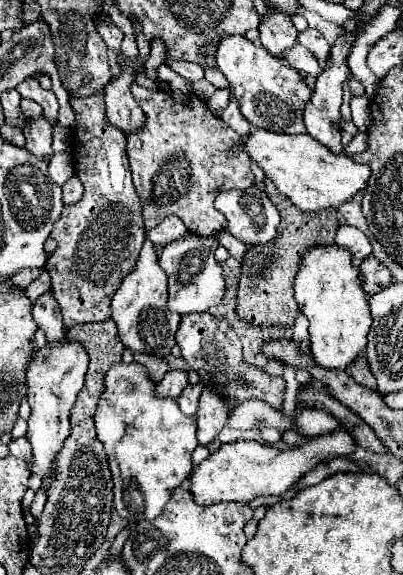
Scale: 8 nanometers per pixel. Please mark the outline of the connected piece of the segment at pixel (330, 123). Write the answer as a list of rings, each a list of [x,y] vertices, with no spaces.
[[[347,22],[343,28],[345,28],[345,38],[337,42],[335,48],[331,48],[331,54],[329,54],[329,60],[327,60],[327,66],[325,70],[317,76],[317,82],[315,82],[315,90],[307,102],[307,108],[305,108],[305,126],[307,126],[307,134],[311,138],[315,138],[317,142],[321,142],[323,146],[327,146],[331,152],[339,154],[343,150],[341,146],[341,126],[339,126],[339,120],[341,120],[341,100],[343,100],[343,82],[347,78],[347,64],[345,64],[345,58],[349,54],[349,42],[353,40],[353,30],[355,30],[357,22]]]

